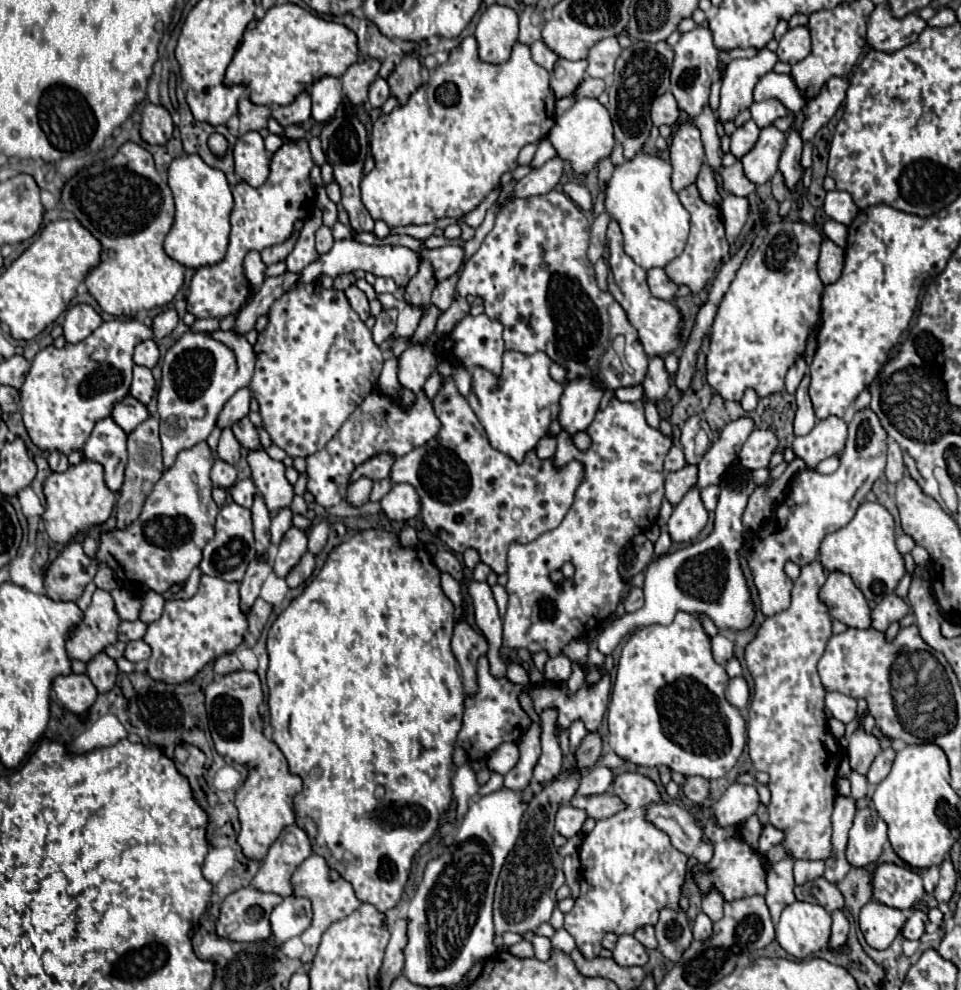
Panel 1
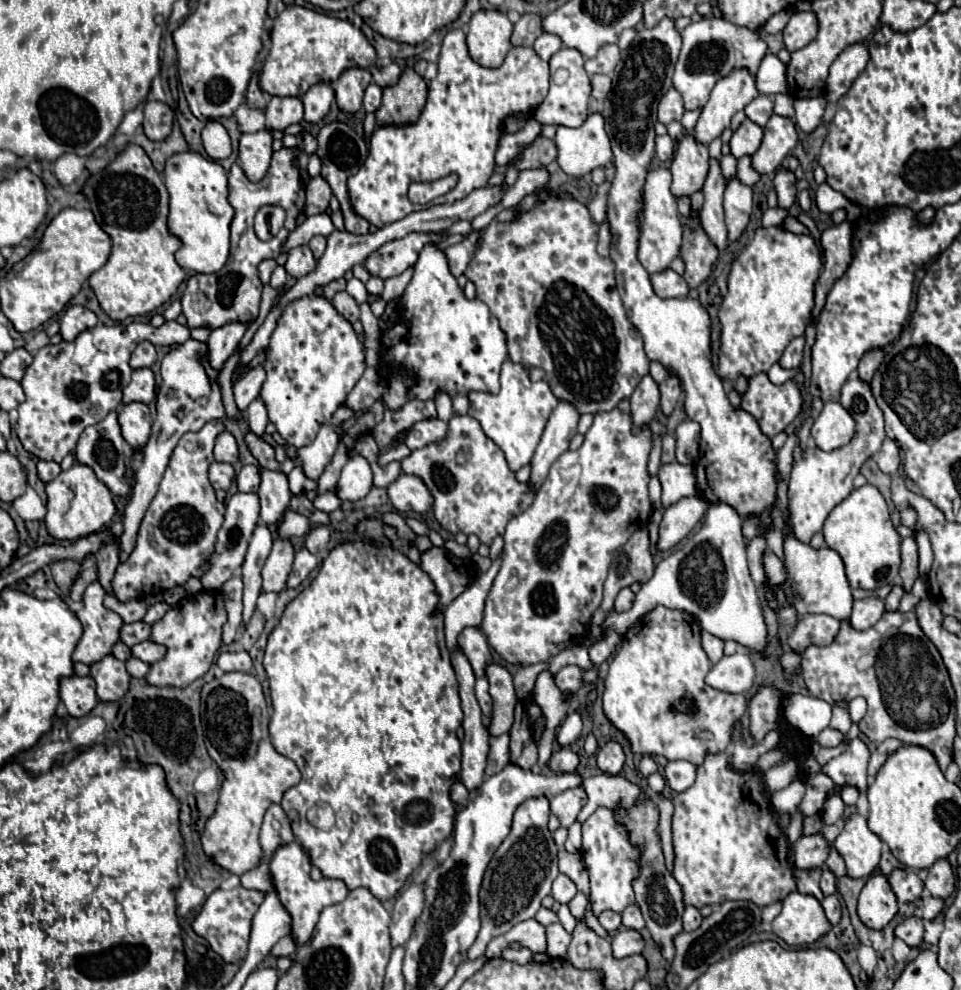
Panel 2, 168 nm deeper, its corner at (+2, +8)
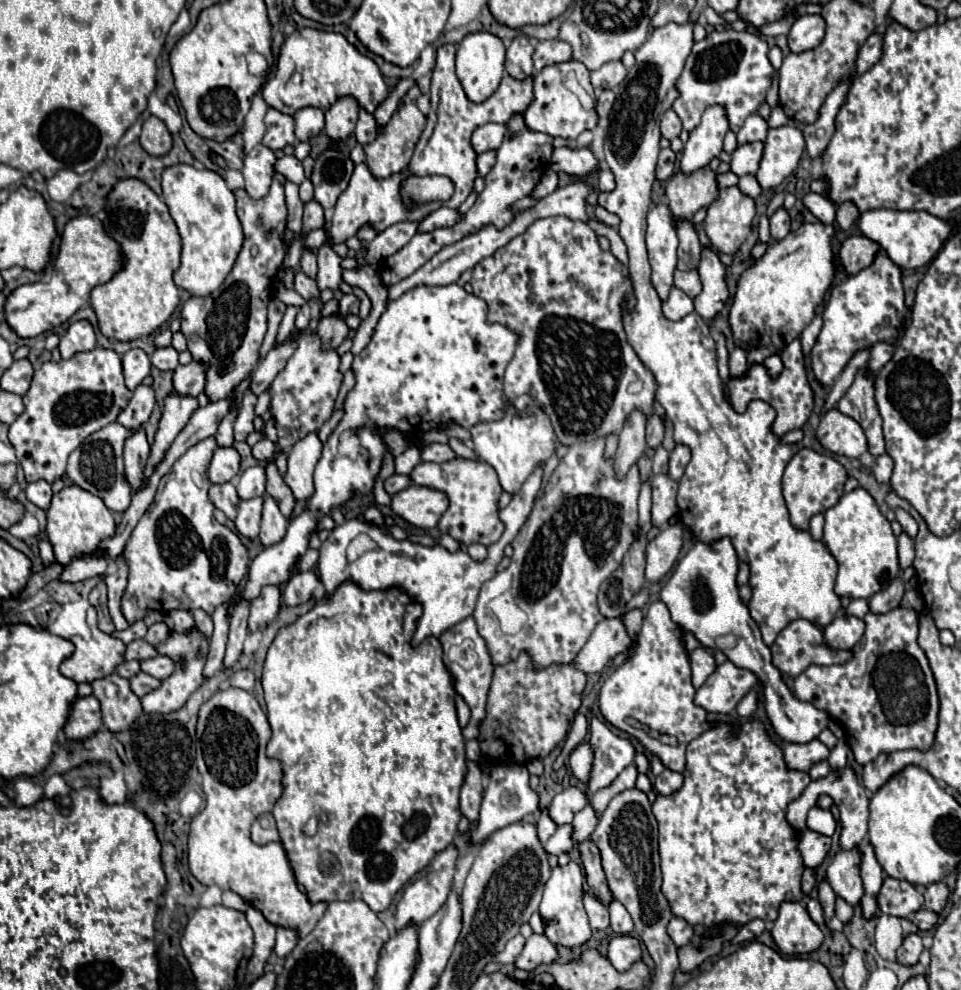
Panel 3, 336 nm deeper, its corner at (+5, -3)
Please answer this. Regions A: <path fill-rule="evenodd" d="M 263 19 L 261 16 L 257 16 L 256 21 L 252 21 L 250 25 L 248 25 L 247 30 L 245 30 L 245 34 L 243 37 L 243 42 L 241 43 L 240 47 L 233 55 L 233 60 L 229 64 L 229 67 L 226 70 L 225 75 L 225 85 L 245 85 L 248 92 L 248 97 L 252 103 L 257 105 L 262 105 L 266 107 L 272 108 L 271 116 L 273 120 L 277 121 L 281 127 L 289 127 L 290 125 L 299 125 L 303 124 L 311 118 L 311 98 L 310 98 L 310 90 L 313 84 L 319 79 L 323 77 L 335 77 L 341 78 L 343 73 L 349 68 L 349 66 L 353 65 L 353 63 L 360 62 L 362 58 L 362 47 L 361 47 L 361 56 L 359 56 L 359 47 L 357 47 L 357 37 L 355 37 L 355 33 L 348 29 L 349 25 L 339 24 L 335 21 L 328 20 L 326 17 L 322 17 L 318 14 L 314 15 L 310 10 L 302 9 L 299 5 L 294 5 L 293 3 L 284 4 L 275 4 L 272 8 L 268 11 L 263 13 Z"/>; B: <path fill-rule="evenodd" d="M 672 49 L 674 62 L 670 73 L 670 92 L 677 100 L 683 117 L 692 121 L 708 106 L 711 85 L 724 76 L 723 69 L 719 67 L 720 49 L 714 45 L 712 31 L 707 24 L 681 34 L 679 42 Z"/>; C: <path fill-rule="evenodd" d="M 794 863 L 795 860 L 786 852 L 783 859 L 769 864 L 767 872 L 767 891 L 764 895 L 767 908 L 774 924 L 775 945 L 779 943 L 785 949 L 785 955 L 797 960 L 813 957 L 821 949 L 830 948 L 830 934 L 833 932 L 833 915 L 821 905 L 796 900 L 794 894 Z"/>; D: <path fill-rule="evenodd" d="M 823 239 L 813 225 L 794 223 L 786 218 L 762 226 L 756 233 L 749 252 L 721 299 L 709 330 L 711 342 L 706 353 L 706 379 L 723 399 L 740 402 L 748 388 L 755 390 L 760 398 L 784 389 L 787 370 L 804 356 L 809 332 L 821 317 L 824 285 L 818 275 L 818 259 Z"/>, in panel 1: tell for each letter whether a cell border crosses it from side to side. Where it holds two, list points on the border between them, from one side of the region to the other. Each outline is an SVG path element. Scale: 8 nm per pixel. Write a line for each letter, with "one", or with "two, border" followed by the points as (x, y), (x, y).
A: two, border (309, 92), (301, 92), (288, 104), (275, 105), (272, 108)
B: one
C: two, border (796, 900), (780, 913), (775, 926)
D: one

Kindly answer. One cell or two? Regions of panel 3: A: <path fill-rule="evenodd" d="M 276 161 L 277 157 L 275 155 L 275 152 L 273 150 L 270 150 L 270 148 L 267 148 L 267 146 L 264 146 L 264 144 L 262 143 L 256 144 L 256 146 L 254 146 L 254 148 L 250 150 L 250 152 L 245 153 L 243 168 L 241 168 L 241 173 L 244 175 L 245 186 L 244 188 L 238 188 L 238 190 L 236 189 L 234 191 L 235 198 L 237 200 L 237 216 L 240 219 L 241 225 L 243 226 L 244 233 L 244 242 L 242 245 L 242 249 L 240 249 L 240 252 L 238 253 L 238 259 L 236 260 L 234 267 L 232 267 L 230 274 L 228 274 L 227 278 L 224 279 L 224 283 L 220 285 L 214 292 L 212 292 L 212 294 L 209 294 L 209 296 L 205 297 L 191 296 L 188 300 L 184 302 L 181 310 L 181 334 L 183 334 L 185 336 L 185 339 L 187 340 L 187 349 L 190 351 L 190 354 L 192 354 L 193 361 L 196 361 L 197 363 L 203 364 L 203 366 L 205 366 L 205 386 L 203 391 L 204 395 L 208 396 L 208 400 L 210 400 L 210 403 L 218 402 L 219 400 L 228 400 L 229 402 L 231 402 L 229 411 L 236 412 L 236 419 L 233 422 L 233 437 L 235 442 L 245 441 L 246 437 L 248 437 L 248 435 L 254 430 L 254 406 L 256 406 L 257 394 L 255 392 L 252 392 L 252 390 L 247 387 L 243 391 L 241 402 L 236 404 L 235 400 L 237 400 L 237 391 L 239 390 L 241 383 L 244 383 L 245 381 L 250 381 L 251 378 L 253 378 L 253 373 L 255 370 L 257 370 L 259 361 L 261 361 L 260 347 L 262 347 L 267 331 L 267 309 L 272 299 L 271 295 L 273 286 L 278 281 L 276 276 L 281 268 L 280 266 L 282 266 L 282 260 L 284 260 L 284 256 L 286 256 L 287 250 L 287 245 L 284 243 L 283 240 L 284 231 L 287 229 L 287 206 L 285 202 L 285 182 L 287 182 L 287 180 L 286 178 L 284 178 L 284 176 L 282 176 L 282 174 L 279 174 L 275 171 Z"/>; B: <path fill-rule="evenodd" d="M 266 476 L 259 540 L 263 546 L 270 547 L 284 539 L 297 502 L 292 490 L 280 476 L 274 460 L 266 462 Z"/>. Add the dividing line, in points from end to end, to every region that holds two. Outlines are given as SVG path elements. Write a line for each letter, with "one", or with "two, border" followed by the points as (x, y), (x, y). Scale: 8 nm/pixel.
A: two, border (275, 171), (264, 197), (252, 197), (244, 188)
B: two, border (265, 495), (267, 494), (275, 502), (279, 511), (288, 518)

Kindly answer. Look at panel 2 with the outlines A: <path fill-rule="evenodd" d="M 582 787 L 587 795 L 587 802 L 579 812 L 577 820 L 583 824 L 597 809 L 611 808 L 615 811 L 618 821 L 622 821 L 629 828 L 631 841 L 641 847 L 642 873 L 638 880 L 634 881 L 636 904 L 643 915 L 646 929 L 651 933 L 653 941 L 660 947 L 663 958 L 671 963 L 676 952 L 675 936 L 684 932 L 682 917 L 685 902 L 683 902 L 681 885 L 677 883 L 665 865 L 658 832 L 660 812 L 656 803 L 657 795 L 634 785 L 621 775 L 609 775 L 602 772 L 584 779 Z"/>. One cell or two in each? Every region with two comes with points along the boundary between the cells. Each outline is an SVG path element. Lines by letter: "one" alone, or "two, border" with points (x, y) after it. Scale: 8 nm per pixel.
A: two, border (655, 802), (642, 799), (634, 807), (628, 809), (617, 807), (613, 809)

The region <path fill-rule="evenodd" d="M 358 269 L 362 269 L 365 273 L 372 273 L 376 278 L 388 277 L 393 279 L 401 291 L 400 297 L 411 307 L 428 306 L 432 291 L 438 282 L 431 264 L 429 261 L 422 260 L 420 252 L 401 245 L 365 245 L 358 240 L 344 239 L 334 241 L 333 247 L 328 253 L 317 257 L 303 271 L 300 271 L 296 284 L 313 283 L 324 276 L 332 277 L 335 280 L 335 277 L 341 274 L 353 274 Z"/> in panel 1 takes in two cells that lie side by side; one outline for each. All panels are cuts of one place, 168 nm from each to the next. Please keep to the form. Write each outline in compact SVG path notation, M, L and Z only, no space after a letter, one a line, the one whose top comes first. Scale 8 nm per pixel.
M344 239L334 241L333 247L328 253L317 257L303 271L300 271L296 284L313 283L324 276L332 277L335 280L335 277L341 274L353 274L358 269L362 269L365 273L372 273L376 278L388 277L393 279L399 291L403 291L411 278L419 271L421 260L420 252L405 246L395 244L365 245L358 240Z
M421 260L419 271L401 291L400 297L411 307L428 306L437 282L429 261Z

